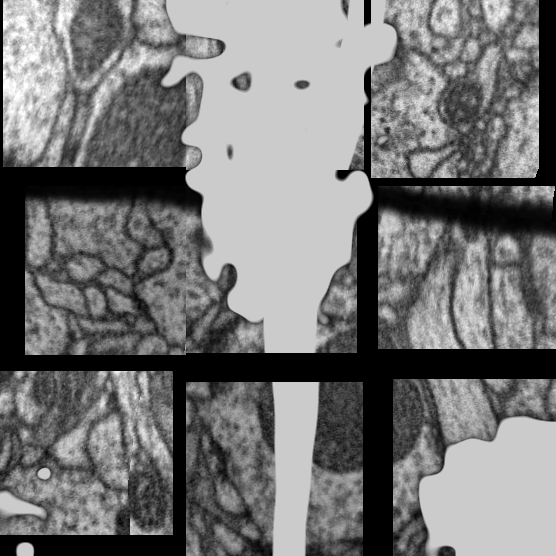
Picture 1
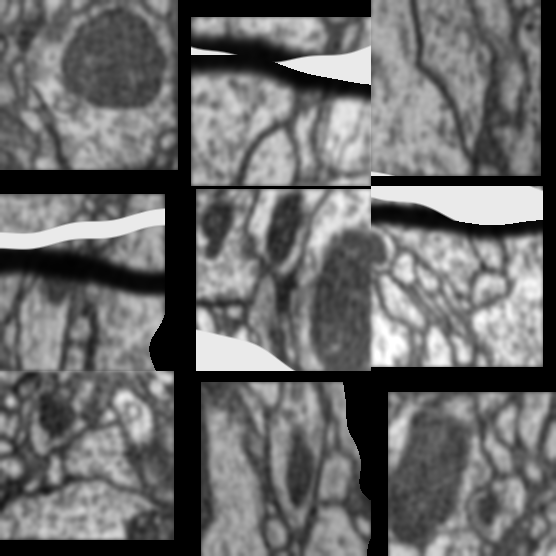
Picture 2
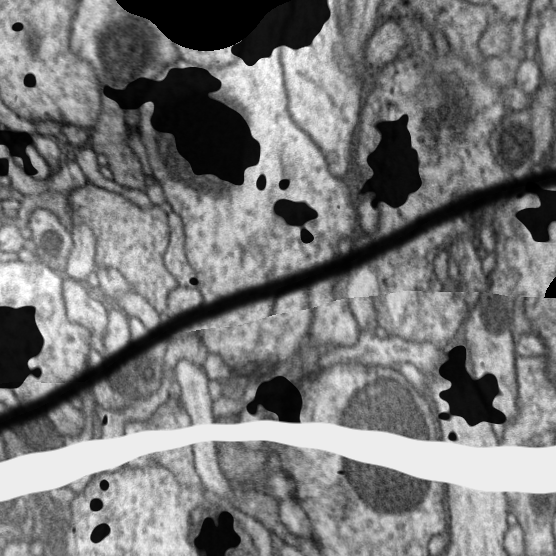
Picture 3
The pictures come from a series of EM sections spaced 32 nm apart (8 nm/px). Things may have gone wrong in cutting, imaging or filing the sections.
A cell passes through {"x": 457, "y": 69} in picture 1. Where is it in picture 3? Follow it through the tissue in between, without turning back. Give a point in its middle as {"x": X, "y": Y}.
{"x": 513, "y": 98}

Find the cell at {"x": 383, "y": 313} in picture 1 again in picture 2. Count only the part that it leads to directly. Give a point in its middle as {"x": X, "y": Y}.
{"x": 159, "y": 1}

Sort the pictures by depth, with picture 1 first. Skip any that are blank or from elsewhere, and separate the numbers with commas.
1, 3, 2

